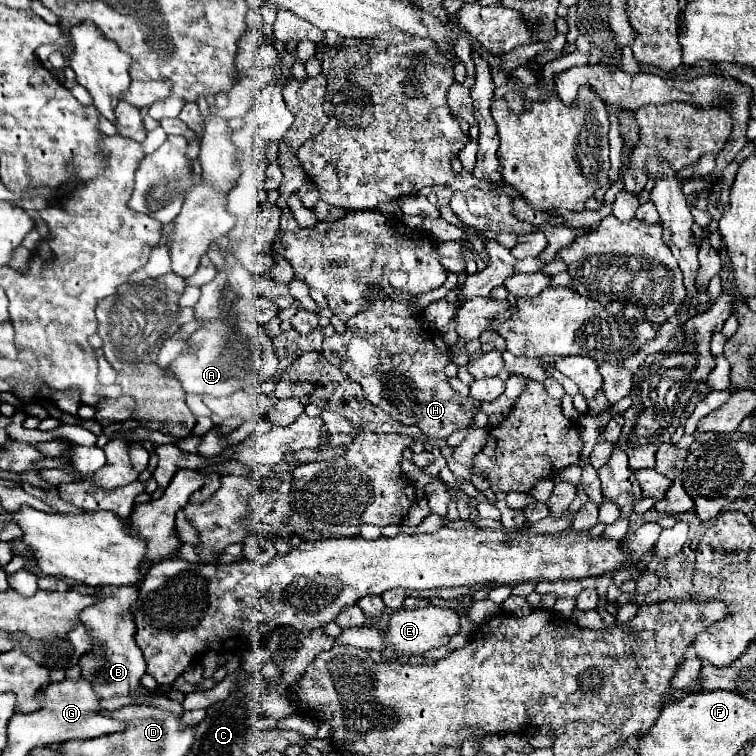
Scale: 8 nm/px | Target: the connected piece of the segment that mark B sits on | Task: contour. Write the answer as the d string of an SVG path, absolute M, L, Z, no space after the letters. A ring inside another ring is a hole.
M104 586L100 588L98 602L80 612L80 620L90 630L94 642L92 650L80 658L82 678L90 678L94 692L98 698L108 698L108 694L118 696L154 696L154 690L148 690L140 684L140 678L146 674L146 660L142 658L142 650L136 646L134 634L136 626L132 620L130 606L138 596L136 586Z

